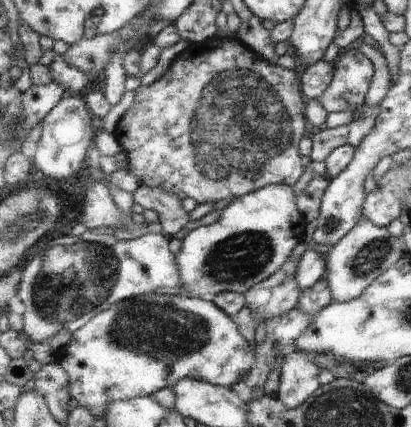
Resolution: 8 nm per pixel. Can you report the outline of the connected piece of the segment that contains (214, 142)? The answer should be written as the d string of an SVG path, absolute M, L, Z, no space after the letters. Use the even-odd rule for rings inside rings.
M237 36L213 37L201 44L186 44L186 50L160 80L136 90L133 104L119 119L112 136L127 155L128 172L141 180L142 187L165 188L181 200L189 197L197 204L215 204L269 185L293 186L301 178L299 142L307 130L306 103L297 72L267 62Z

